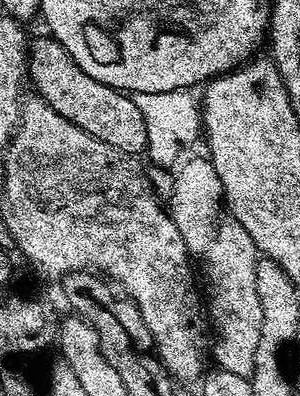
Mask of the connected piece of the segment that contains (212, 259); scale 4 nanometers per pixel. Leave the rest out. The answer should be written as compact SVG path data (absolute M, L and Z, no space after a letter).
M209 157L185 159L175 171L175 178L170 194L168 211L180 236L188 246L191 259L194 259L210 282L215 298L208 302L208 318L212 329L212 358L215 365L237 376L249 379L254 375L256 349L260 342L260 329L263 322L263 310L256 293L255 262L259 259L259 252L248 235L248 230L236 221L230 212L225 210L223 187L216 168L212 166Z

